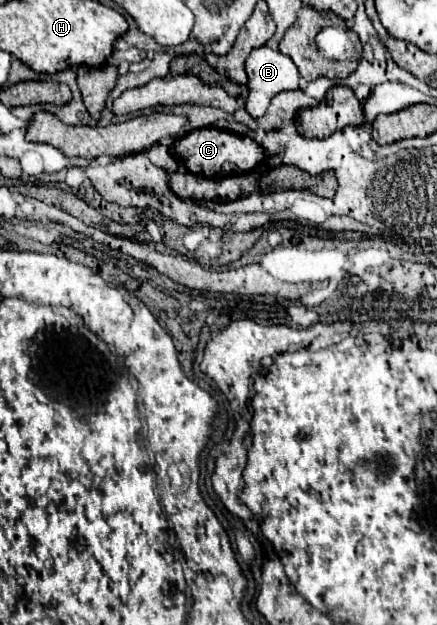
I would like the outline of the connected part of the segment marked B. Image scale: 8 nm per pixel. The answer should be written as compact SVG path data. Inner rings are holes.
M256 47L246 59L246 75L250 95L246 99L246 111L258 119L268 109L268 103L280 91L298 89L300 73L294 61L270 47Z

